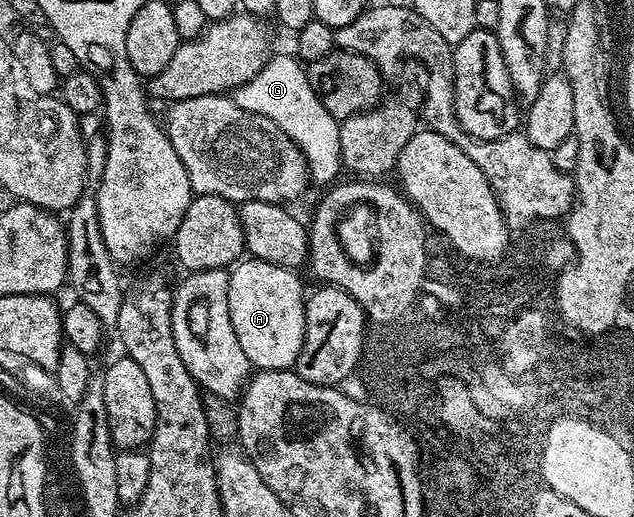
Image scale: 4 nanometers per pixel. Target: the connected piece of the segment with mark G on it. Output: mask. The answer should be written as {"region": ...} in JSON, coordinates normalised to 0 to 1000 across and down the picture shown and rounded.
{"region":[[[427,106],[418,128],[391,161],[380,162],[366,180],[366,191],[372,205],[379,205],[393,217],[402,217],[412,224],[421,224],[464,280],[479,298],[486,340],[491,350],[521,360],[535,346],[533,333],[541,331],[536,306],[536,251],[535,232],[521,224],[517,213],[502,193],[502,188],[489,182],[483,193],[483,226],[476,232],[476,170],[479,178],[479,132],[462,106]]]}

